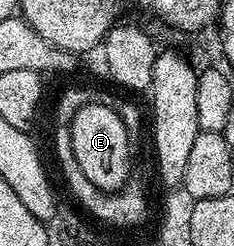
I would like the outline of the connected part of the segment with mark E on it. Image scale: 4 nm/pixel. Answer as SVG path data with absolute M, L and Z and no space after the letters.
M101 102L88 103L77 111L70 125L70 143L72 159L79 176L90 179L96 189L108 194L127 183L128 176L132 173L133 142L122 119L109 105Z

